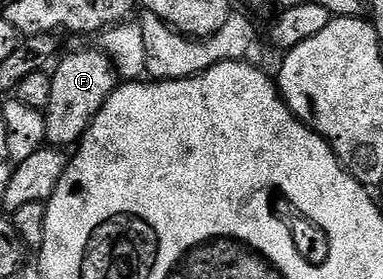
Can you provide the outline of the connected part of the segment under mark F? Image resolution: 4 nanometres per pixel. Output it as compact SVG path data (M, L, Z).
M101 49L93 50L63 54L53 68L50 76L51 93L44 114L46 143L55 149L73 148L90 128L90 122L94 120L96 113L100 113L104 101L108 101L114 88L119 86L120 76L114 69L114 60Z

